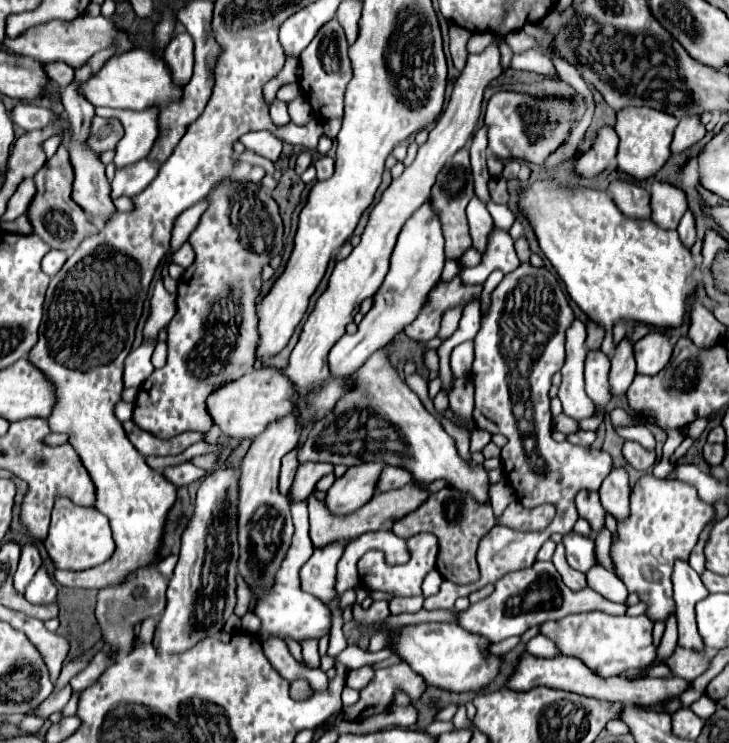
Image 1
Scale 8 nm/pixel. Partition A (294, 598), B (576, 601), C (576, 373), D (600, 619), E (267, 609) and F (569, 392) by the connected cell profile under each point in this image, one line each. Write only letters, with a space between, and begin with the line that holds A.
A E
B
C F
D

